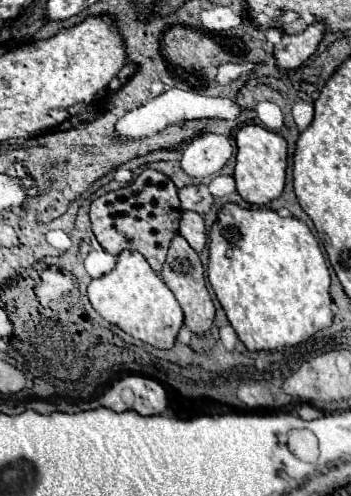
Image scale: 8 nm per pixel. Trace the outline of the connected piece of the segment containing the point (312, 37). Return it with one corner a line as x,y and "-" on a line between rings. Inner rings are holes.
321,22
309,26
307,30
303,30
301,34
285,34
281,38
281,42
273,48
273,54
275,54
275,64
281,72
287,72
287,70
293,70
293,68
299,68
315,50
317,50
317,44
321,42
323,38
323,26

